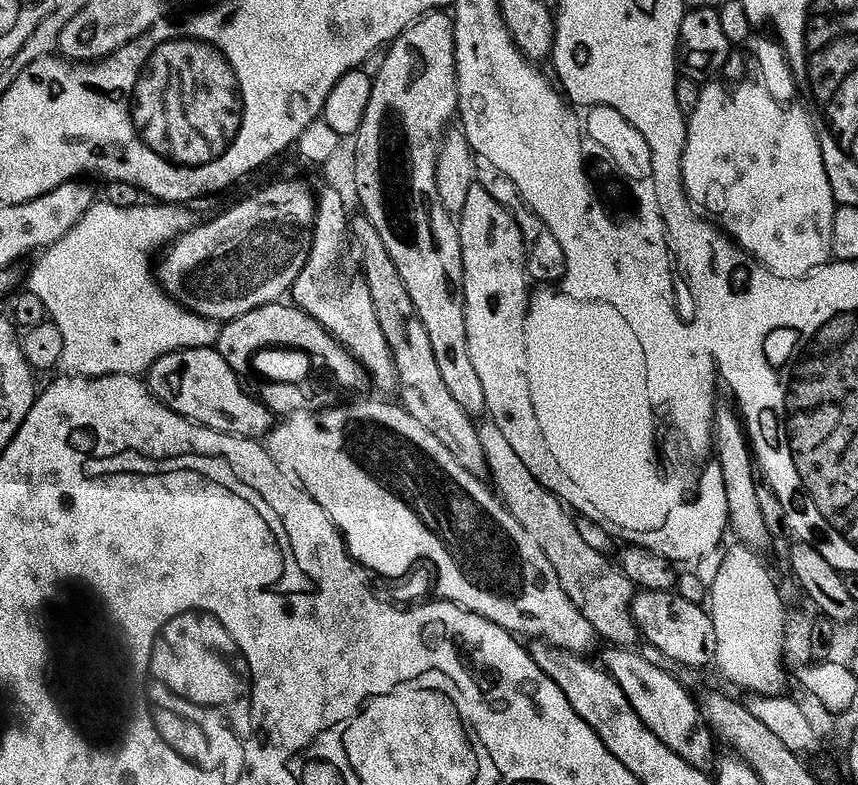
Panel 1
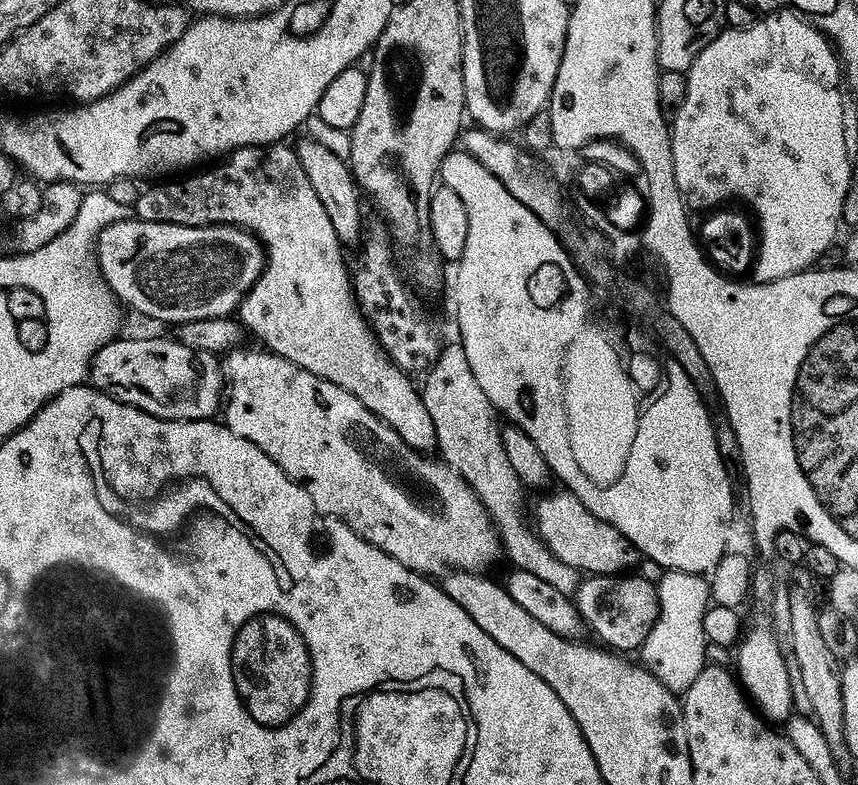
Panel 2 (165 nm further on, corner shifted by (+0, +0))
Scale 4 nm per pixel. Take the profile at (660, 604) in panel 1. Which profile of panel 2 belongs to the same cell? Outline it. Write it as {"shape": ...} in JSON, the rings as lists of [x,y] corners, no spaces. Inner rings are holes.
{"shape":[[[636,575],[588,576],[581,579],[574,593],[576,608],[587,631],[593,632],[601,640],[599,641],[601,645],[620,654],[635,653],[639,650],[643,640],[650,634],[651,628],[660,617],[657,585],[644,576]]]}

